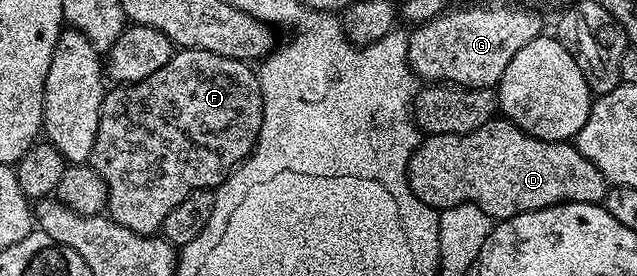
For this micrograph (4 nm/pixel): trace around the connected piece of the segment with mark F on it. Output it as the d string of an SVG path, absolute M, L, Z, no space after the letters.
M180 49L173 52L172 58L162 67L158 67L158 71L154 71L154 75L150 75L133 85L117 84L115 87L109 88L104 94L100 122L98 123L98 135L94 139L90 158L92 168L96 169L98 175L102 175L102 179L108 184L107 216L122 223L122 227L130 227L130 231L135 233L159 234L160 224L166 219L166 215L170 215L170 211L174 211L174 207L178 207L178 203L182 203L182 199L186 199L186 195L190 195L193 189L212 189L221 185L225 177L240 162L250 156L259 137L262 121L263 93L260 90L260 78L257 70L249 62L230 59L226 55L214 55L214 51L206 51L205 49Z

